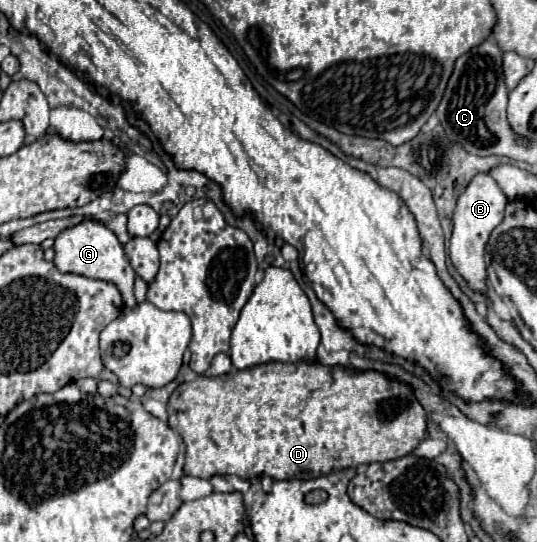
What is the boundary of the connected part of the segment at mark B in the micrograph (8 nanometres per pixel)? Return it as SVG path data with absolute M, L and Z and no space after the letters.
M480 173L470 181L470 185L460 195L456 209L454 209L454 219L452 219L454 231L452 231L452 239L450 239L450 259L456 267L456 271L466 279L468 287L482 295L488 295L484 249L486 249L492 229L504 219L506 203L508 203L508 199L500 191L498 183L488 173Z

